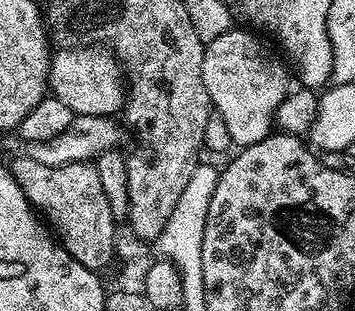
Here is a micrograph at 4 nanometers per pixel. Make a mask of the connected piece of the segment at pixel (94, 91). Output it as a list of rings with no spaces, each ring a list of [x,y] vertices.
[[[100,45],[60,47],[52,54],[52,67],[48,72],[51,96],[62,99],[74,115],[111,117],[119,114],[126,100],[126,78],[116,54]]]

